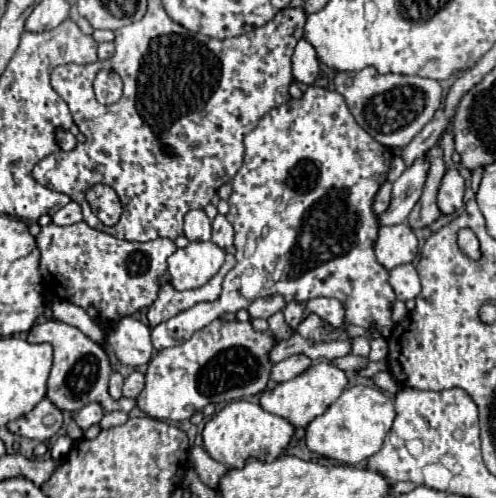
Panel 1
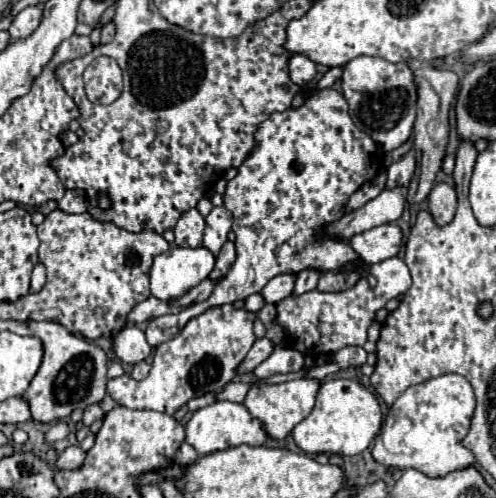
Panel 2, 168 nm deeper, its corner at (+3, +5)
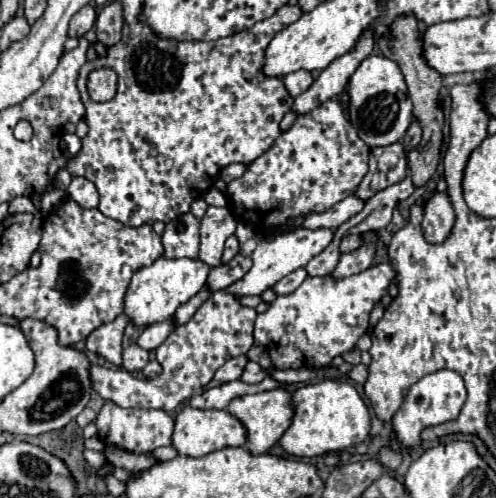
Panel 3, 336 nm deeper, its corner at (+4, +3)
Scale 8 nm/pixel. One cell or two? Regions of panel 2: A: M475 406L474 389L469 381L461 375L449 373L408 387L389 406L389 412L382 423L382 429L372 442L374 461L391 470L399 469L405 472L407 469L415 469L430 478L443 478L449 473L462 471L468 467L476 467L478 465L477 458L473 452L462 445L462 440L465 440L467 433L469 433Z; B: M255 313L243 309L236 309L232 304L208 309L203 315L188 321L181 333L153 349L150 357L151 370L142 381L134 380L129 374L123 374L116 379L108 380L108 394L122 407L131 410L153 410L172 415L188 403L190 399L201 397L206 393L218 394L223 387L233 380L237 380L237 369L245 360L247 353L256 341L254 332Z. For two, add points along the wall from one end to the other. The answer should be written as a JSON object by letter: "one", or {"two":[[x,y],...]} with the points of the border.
{"A":"one","B":"one"}

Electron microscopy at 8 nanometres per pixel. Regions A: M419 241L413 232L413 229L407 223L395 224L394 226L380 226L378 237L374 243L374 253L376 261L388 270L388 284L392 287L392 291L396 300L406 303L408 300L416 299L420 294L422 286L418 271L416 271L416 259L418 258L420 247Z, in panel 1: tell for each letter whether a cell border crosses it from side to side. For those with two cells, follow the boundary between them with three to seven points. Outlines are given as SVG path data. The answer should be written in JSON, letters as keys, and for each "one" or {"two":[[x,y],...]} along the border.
{"A":{"two":[[415,262],[395,265],[388,270]]}}

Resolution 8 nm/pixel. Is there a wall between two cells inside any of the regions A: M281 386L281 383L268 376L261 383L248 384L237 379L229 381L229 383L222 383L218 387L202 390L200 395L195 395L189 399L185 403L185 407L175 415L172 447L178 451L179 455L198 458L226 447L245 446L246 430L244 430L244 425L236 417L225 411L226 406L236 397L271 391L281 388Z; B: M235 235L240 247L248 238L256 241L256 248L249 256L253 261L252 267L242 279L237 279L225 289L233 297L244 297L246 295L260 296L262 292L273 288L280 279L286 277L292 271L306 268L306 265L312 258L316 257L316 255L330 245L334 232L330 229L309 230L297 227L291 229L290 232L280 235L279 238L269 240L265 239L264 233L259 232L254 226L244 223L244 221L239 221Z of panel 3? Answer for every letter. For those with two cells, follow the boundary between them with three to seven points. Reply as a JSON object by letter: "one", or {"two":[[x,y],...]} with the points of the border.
{"A":{"two":[[187,402],[195,408],[224,410]]},"B":"one"}

